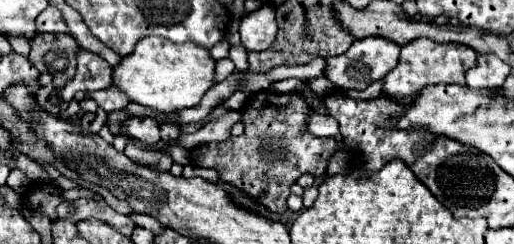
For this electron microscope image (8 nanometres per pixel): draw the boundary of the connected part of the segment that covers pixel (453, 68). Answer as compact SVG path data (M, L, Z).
M415 39L407 45L401 47L401 57L399 63L393 71L387 73L385 77L385 87L383 93L391 95L395 99L403 99L403 97L411 97L417 95L419 89L429 87L429 85L465 85L465 71L475 65L475 57L477 53L461 43L435 43L431 39Z

